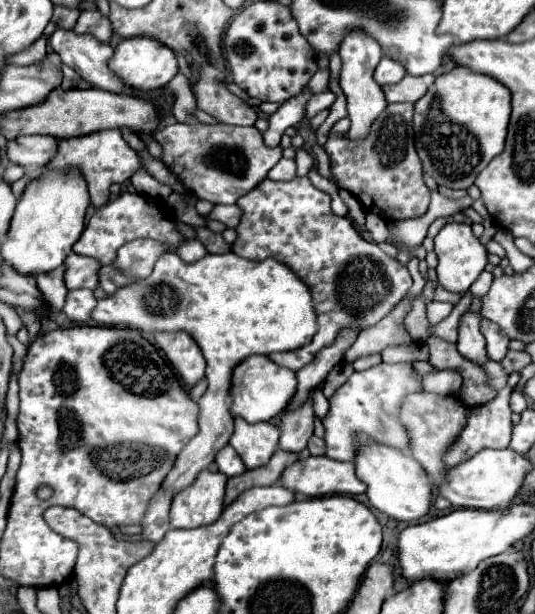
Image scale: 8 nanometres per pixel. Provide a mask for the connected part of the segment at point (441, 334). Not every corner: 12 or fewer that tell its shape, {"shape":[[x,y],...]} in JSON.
{"shape":[[471,295],[455,305],[447,319],[429,325],[429,337],[457,341],[459,319],[469,309]]}

